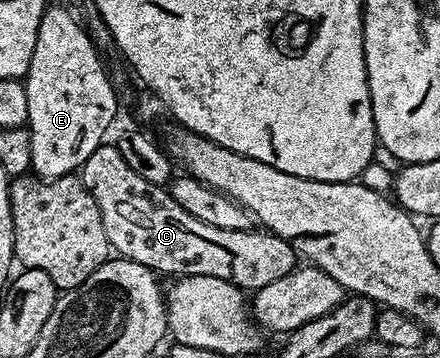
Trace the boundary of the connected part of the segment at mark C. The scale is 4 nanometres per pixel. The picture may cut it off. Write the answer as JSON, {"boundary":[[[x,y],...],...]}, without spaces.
{"boundary":[[[103,142],[82,163],[80,179],[82,185],[94,195],[94,201],[100,210],[100,218],[104,222],[104,234],[108,238],[111,249],[119,257],[148,266],[155,274],[167,272],[170,278],[215,276],[224,278],[224,282],[232,282],[240,289],[257,290],[268,286],[268,282],[276,282],[276,278],[284,278],[284,274],[293,272],[296,267],[296,253],[291,241],[274,236],[265,230],[257,230],[258,232],[220,230],[220,226],[208,226],[208,222],[200,222],[200,218],[192,218],[188,210],[180,210],[180,206],[165,187],[158,187],[152,182],[145,181],[130,169],[121,157],[120,150],[115,148],[113,143]]]}

